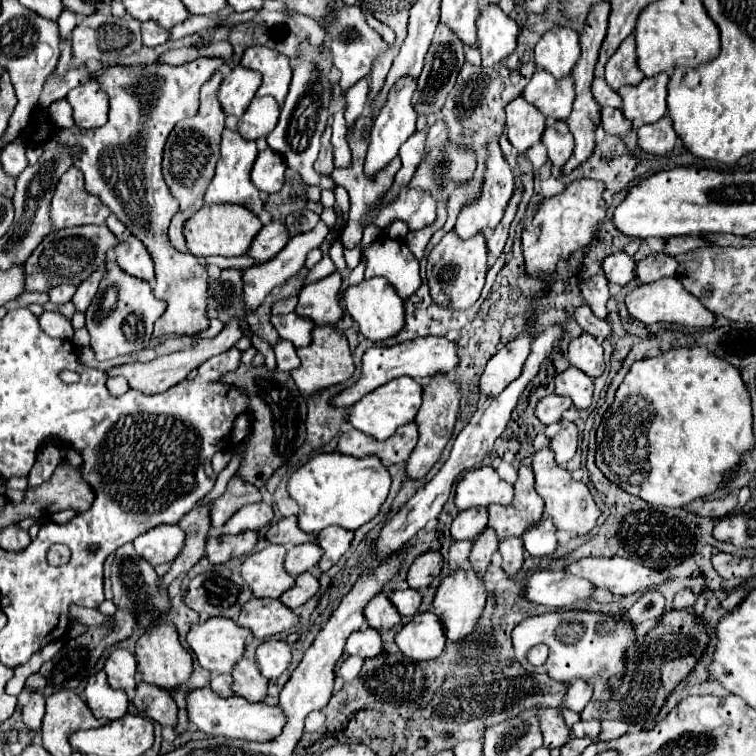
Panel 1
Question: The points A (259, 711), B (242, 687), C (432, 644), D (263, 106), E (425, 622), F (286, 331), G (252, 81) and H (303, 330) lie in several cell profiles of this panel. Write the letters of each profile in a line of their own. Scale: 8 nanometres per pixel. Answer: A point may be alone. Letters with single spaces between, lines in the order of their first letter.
A
B
C E
D
F H
G

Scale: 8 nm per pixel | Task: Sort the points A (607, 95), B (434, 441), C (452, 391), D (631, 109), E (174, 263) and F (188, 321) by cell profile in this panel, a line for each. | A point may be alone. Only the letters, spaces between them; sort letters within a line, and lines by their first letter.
A
B C
D
E F

